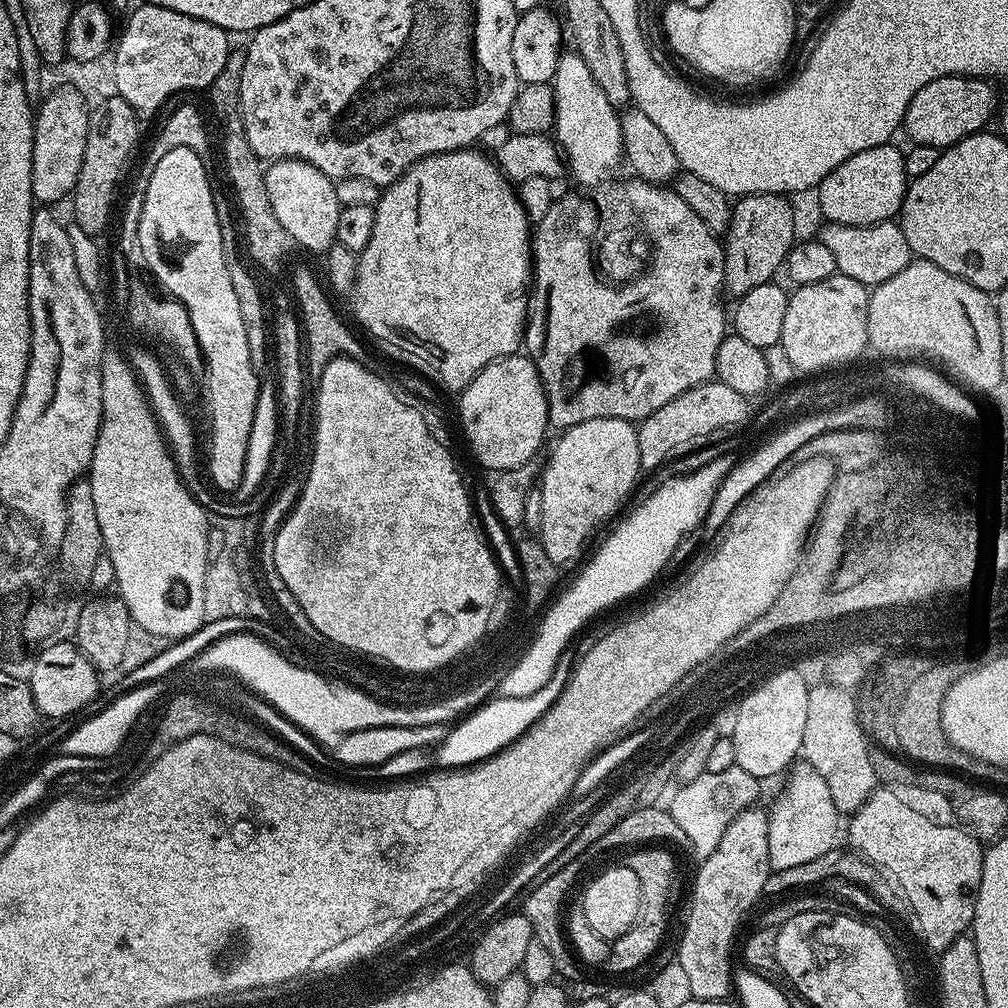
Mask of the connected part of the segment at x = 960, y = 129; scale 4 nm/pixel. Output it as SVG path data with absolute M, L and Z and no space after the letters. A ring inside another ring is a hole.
M943 76L934 78L934 82L926 82L906 106L903 135L908 135L912 144L943 150L970 134L985 131L998 112L998 99L992 87L991 79L979 76Z

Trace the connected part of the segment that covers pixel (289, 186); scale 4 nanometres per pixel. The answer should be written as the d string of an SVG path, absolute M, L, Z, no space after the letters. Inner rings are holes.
M277 160L264 169L266 194L274 206L274 218L282 222L282 230L289 241L301 244L308 252L327 253L336 243L340 203L334 181L314 166L301 160Z

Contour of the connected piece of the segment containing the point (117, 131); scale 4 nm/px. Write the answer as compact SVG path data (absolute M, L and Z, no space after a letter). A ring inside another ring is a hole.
M120 96L106 98L88 113L86 126L86 154L82 154L82 170L78 170L78 182L70 197L74 223L88 236L99 237L99 232L112 216L112 199L116 196L116 183L136 148L140 136L141 117Z

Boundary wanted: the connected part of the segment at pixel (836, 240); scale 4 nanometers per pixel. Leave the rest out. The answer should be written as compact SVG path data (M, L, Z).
M895 219L866 226L828 222L820 229L818 239L822 246L826 246L834 254L837 273L854 278L854 282L862 282L865 286L875 286L886 282L886 278L894 278L898 270L906 270L906 266L914 259L910 242L906 242L906 234L902 234Z

